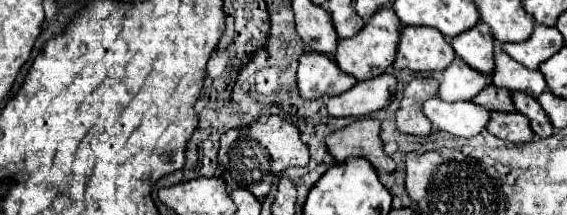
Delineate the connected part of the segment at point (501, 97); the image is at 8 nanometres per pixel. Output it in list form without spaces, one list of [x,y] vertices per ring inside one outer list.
[[[488,84],[482,92],[478,92],[478,96],[474,96],[472,102],[482,106],[482,108],[486,108],[486,110],[514,112],[514,104],[512,104],[510,92],[506,88],[498,88],[494,84]]]

